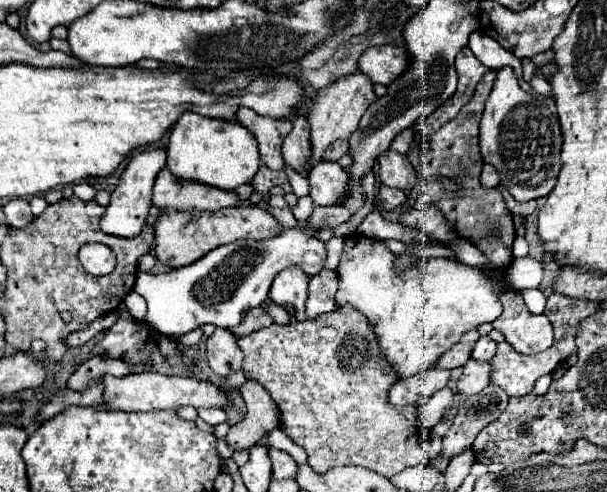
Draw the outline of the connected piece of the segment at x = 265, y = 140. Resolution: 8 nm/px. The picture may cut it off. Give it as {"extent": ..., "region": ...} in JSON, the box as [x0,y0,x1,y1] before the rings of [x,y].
{"extent":[236,108,292,170],"region":[[[238,108],[236,112],[238,122],[246,126],[258,140],[258,150],[260,150],[260,160],[272,170],[280,170],[284,166],[282,154],[280,154],[280,144],[284,136],[292,130],[290,118],[262,118],[250,108]]]}

